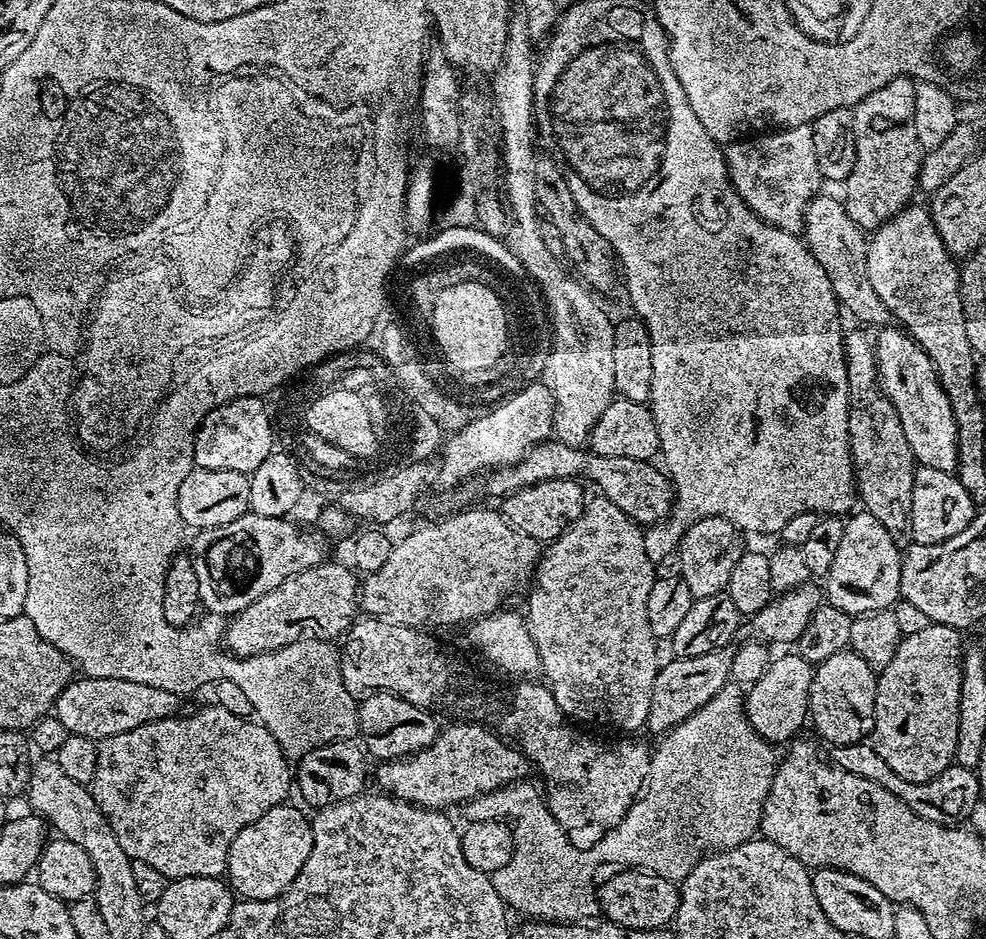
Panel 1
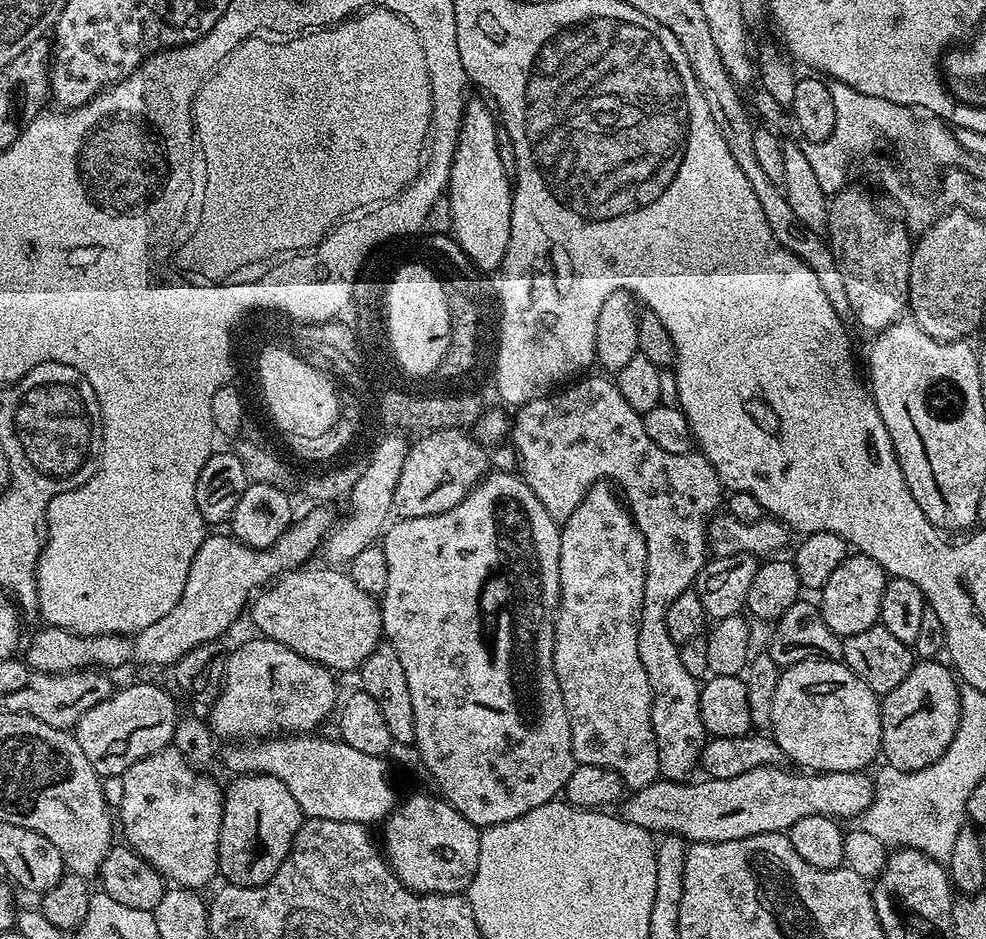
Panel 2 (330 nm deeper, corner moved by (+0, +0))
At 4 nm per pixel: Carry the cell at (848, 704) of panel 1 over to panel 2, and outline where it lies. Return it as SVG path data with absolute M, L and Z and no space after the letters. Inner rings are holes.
M815 660L802 662L780 673L778 690L774 690L774 710L770 735L778 742L785 757L793 760L793 765L813 773L822 772L863 772L875 756L881 755L880 739L882 722L880 721L881 697L858 678L839 660Z

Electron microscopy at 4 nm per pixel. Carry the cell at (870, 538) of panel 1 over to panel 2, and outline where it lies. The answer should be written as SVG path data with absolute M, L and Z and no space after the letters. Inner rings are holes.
M849 554L826 578L824 587L819 589L818 607L822 618L826 618L826 626L834 630L841 638L850 634L858 634L858 630L866 630L878 623L880 618L880 607L882 606L882 594L888 585L889 577L884 568L874 562L874 558L859 554Z

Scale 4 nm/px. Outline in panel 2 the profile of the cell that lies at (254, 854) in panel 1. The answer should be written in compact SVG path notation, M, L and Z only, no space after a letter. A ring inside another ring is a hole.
M241 775L224 792L224 813L220 831L221 877L229 884L256 888L265 884L282 866L302 823L302 813L294 794L273 776Z

